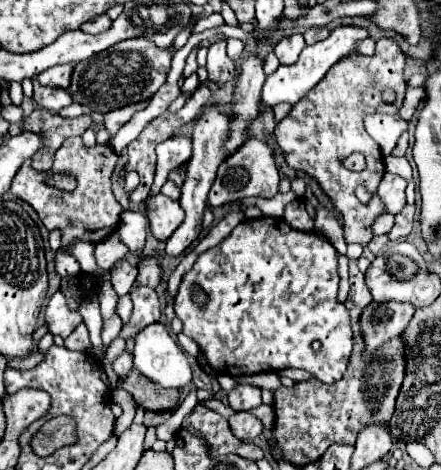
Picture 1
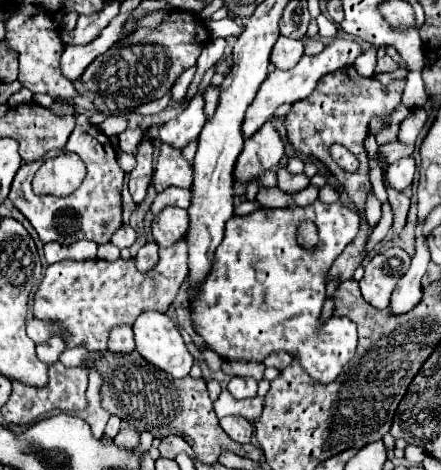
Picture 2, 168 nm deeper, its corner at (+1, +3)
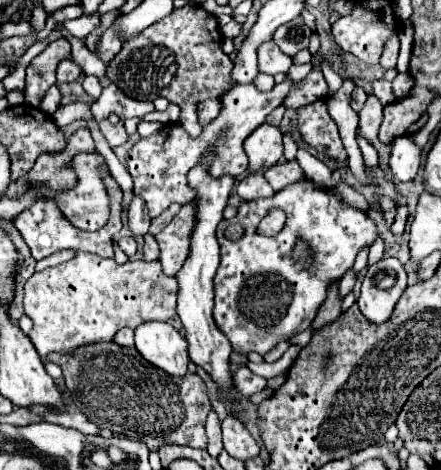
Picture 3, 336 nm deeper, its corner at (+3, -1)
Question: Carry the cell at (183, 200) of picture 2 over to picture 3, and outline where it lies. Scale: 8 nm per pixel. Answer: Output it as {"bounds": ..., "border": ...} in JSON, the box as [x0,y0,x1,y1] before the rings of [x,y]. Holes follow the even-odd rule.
{"bounds":[150,204,180,234],"border":[[[172,204],[168,210],[164,210],[164,214],[160,214],[158,218],[152,220],[150,232],[152,232],[152,234],[158,234],[160,230],[164,230],[164,228],[170,224],[170,220],[172,220],[178,212],[180,212],[180,204]]]}

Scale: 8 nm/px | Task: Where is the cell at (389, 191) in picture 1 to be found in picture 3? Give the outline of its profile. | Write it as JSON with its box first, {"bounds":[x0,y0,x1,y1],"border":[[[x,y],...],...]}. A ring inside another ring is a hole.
{"bounds":[390,136,422,182],"border":[[[400,136],[394,140],[392,154],[390,154],[390,168],[396,180],[410,182],[414,180],[422,160],[422,148],[414,144],[410,136]]]}

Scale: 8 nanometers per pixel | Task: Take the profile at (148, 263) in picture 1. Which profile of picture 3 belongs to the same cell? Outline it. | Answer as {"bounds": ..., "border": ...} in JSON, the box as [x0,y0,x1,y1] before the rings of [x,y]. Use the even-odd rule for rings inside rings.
{"bounds":[144,232,158,262],"border":[[[150,232],[144,236],[144,260],[146,262],[158,260],[158,244],[156,244],[156,238]]]}

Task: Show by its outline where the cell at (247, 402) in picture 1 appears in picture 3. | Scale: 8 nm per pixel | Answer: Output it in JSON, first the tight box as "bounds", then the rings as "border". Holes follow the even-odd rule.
{"bounds":[234,366,268,396],"border":[[[240,366],[234,374],[234,388],[242,394],[242,396],[252,396],[254,392],[262,392],[266,390],[268,380],[262,376],[252,374],[246,366]]]}

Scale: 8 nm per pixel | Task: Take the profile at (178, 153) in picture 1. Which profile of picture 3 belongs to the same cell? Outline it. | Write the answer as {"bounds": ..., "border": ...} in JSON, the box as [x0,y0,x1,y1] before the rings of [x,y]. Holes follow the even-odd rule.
{"bounds":[198,98,222,126],"border":[[[208,98],[208,100],[200,102],[200,106],[198,106],[200,124],[202,124],[202,126],[206,126],[208,122],[212,122],[212,120],[220,114],[220,108],[222,108],[220,98]]]}

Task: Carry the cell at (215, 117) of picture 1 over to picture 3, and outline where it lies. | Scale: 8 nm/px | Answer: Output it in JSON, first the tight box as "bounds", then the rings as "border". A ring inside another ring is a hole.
{"bounds":[24,252,176,360],"border":[[[76,252],[72,260],[32,274],[32,278],[24,284],[24,314],[34,322],[28,338],[32,340],[42,360],[52,352],[68,352],[100,340],[110,342],[124,326],[136,328],[152,320],[168,322],[176,314],[176,296],[176,278],[168,278],[158,262],[128,260],[126,264],[116,264],[112,258],[96,258],[88,252]]]}

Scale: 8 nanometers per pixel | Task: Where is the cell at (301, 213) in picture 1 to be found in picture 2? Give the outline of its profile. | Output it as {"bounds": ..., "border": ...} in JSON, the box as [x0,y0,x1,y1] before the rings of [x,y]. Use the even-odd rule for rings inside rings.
{"bounds":[278,168,310,194],"border":[[[286,168],[278,170],[278,188],[282,188],[288,194],[296,194],[302,188],[306,188],[310,184],[310,180],[304,174],[290,174]]]}

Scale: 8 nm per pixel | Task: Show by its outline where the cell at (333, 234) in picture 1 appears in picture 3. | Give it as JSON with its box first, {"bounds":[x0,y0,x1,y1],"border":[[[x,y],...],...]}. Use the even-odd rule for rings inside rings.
{"bounds":[244,124,282,170],"border":[[[262,124],[244,140],[244,150],[250,158],[250,170],[270,168],[282,160],[282,132],[276,126]]]}

